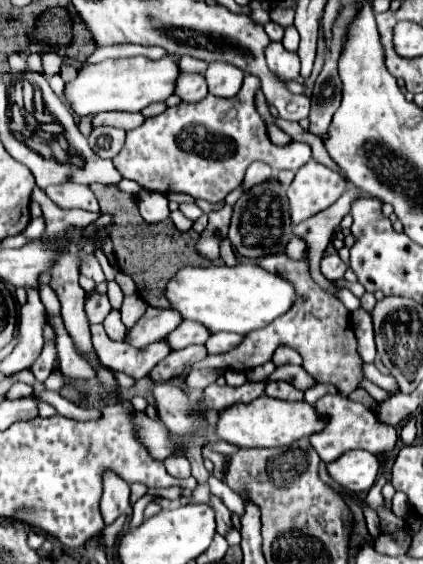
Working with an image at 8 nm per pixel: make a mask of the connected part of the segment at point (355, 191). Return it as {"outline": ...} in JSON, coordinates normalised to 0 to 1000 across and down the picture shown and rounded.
{"outline":[[[823,321],[820,337],[790,363],[780,363],[780,371],[766,371],[761,378],[747,378],[742,385],[733,385],[733,388],[723,388],[723,392],[714,392],[709,399],[695,402],[695,417],[723,424],[723,434],[733,438],[733,486],[738,488],[738,495],[773,520],[780,520],[775,509],[780,509],[783,500],[766,489],[740,488],[754,482],[761,449],[766,449],[771,438],[780,434],[780,424],[785,424],[790,406],[804,399],[809,385],[827,378],[832,360],[837,360],[846,349],[879,349],[879,346],[861,342],[856,335],[846,335],[846,332]]]}

